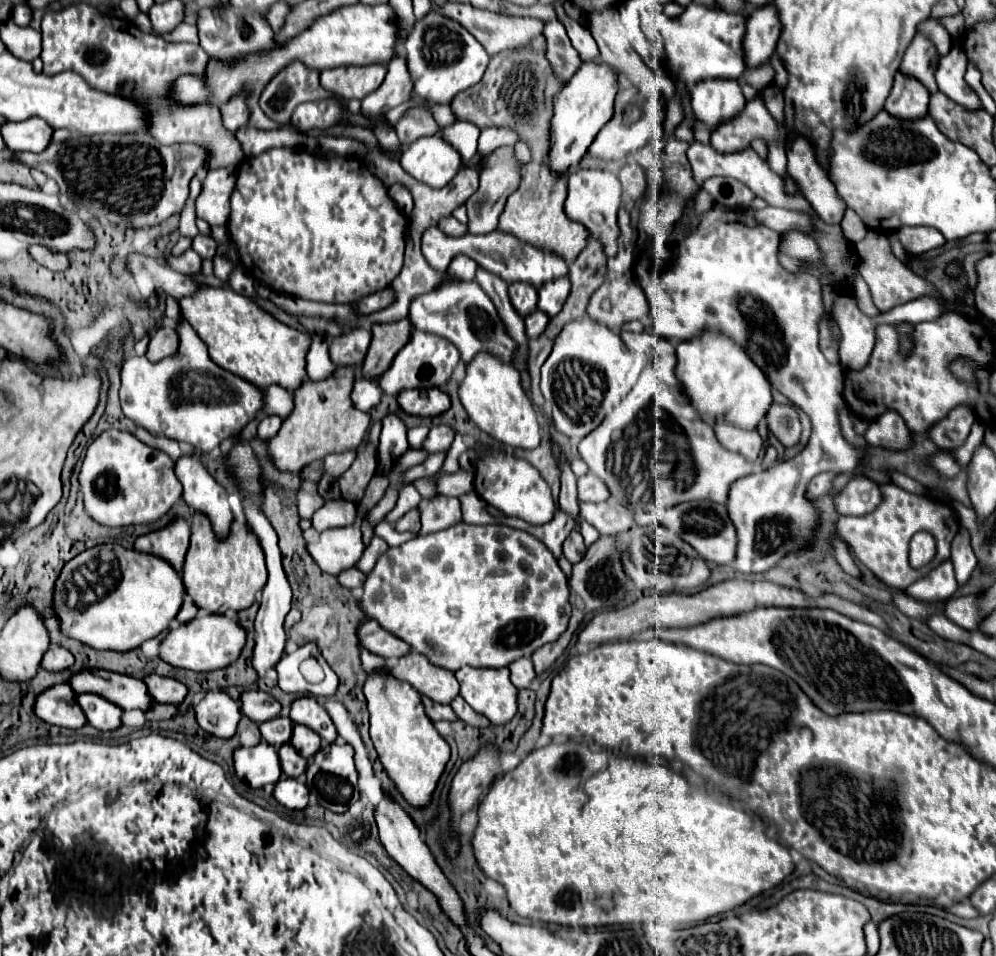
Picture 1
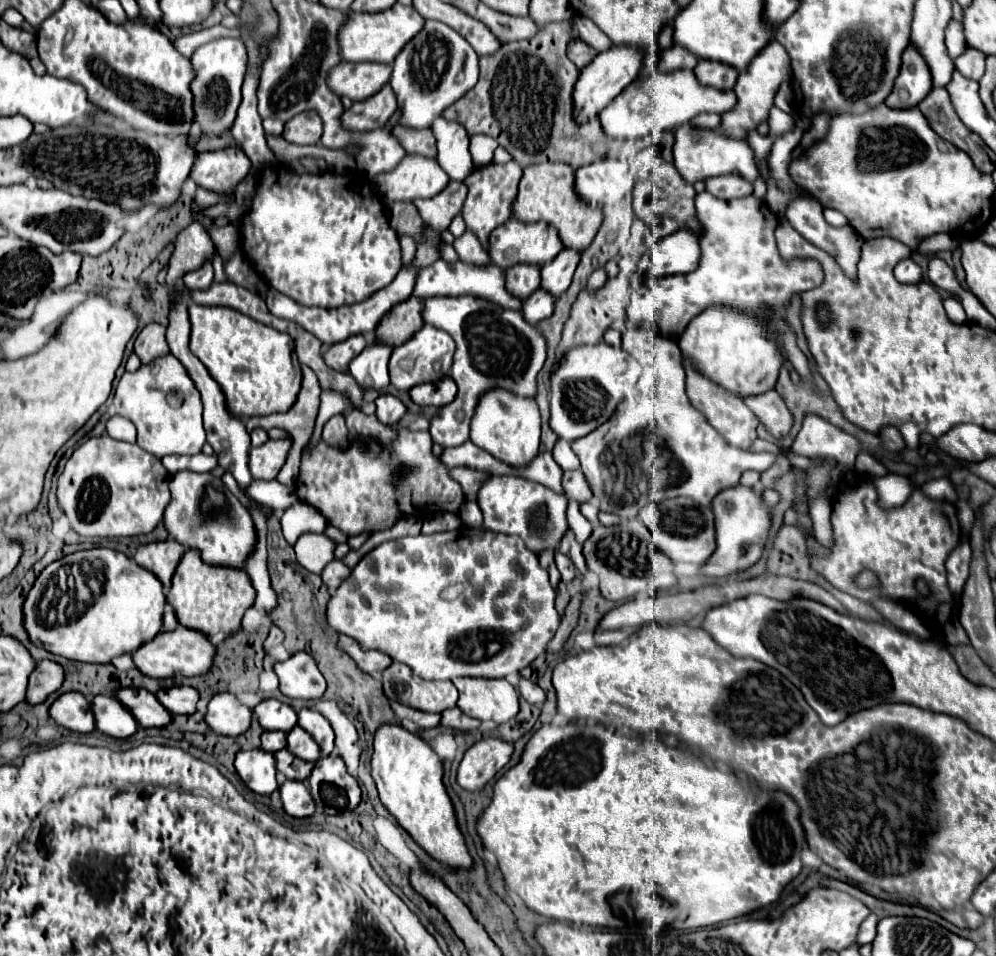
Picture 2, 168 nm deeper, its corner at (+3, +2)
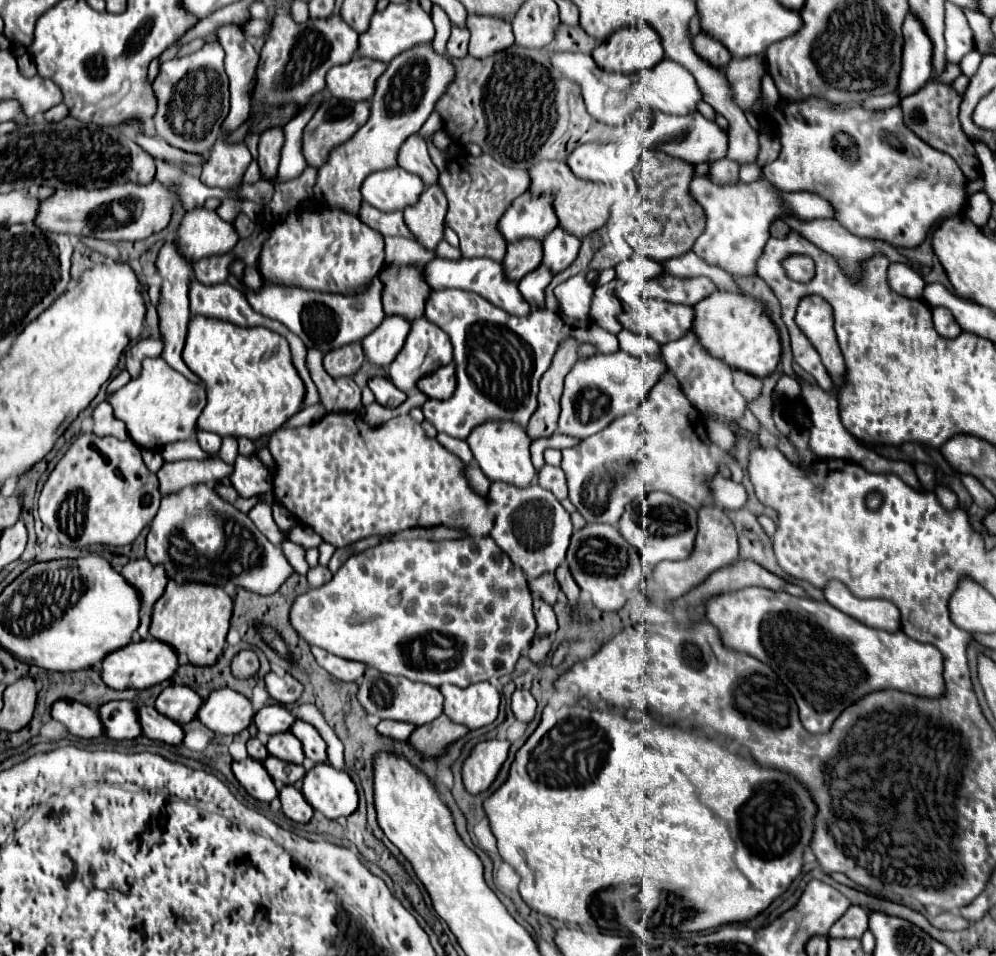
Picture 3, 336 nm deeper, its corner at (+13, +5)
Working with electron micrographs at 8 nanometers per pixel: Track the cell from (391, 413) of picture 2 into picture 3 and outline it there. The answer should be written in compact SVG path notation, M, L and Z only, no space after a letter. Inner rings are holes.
M372 377L368 381L368 387L374 391L376 401L384 407L396 407L406 399L406 395L390 379L384 377Z

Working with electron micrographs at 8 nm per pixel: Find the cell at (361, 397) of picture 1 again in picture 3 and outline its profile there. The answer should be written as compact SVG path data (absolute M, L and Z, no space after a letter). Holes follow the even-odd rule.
M386 315L378 329L374 329L364 341L366 359L374 365L390 365L396 353L402 349L404 339L412 323L400 315Z

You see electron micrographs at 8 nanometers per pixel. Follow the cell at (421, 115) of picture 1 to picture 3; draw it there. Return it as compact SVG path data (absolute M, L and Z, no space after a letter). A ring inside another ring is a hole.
M412 135L410 139L406 139L402 151L398 153L398 165L408 173L418 175L424 187L430 187L438 181L438 169L432 163L426 141L420 135Z

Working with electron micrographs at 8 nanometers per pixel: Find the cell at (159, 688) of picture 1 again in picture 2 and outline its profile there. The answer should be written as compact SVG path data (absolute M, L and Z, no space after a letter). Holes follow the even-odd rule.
M172 686L158 690L156 698L162 702L162 706L166 706L170 714L194 714L198 692L190 686Z

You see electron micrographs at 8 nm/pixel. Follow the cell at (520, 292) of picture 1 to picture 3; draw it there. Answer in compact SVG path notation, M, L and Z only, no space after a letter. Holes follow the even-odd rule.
M518 239L506 245L504 271L508 279L520 281L526 273L542 263L542 247L538 239Z

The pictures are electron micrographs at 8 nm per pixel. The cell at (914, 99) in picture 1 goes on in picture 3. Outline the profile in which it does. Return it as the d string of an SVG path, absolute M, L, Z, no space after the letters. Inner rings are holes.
M914 13L906 15L904 27L904 51L902 51L902 75L898 93L900 97L918 91L932 77L932 39L924 31L922 21Z

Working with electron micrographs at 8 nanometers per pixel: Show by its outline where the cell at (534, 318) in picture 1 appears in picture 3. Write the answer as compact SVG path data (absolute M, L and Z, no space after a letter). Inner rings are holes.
M538 265L534 271L530 271L522 281L520 281L520 291L522 295L534 303L536 307L544 305L544 289L552 281L554 273L546 265Z

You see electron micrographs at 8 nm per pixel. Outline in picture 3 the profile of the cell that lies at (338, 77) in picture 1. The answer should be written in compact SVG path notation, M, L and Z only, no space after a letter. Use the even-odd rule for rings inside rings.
M354 57L346 65L336 65L326 75L326 89L332 97L346 101L370 101L376 89L376 79L386 71L386 63Z

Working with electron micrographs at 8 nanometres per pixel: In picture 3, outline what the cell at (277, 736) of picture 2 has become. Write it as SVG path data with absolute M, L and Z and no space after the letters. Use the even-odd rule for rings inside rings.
M252 737L252 739L246 743L246 747L248 747L248 757L252 757L252 759L256 759L256 761L264 761L266 755L268 755L266 747L264 747L264 745L260 743L260 739L256 739L256 737Z

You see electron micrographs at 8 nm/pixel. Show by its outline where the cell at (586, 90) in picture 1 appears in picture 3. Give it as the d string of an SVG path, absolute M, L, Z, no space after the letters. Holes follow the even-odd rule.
M640 21L635 27L618 29L612 33L606 41L602 41L594 49L596 63L606 71L618 71L618 73L634 73L644 71L654 65L658 65L664 58L664 49L658 33L645 21Z

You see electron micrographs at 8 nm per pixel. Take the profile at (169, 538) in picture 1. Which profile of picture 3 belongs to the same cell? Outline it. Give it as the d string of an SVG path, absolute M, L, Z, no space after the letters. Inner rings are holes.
M148 559L128 561L128 565L124 565L120 573L138 591L142 607L152 607L156 599L162 597L168 583L162 567L154 567Z

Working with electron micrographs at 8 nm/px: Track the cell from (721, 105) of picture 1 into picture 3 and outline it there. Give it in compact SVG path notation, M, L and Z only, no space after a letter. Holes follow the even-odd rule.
M704 31L694 37L694 51L702 59L706 59L708 63L712 63L714 67L720 67L720 69L724 69L732 59L730 51L718 39L714 39L712 35L708 35Z

